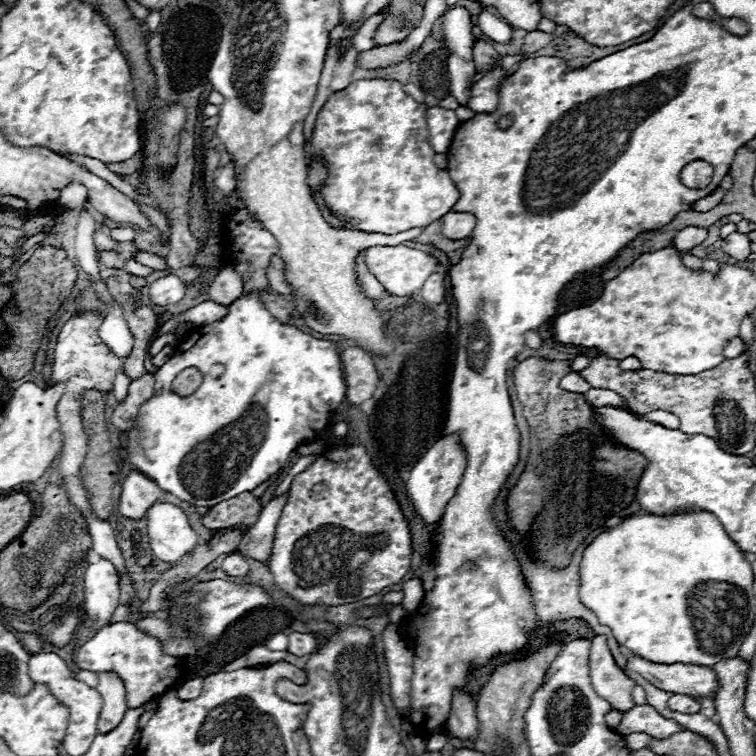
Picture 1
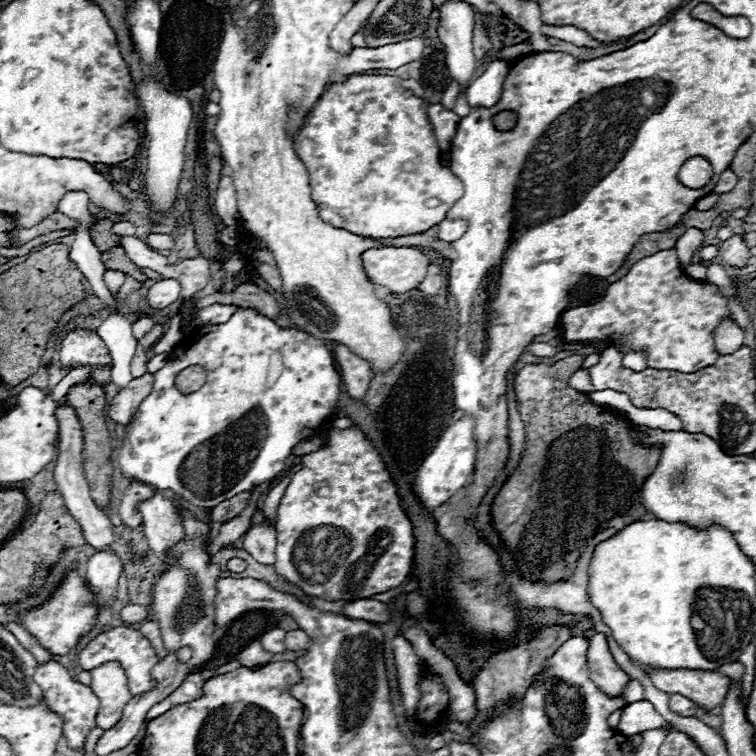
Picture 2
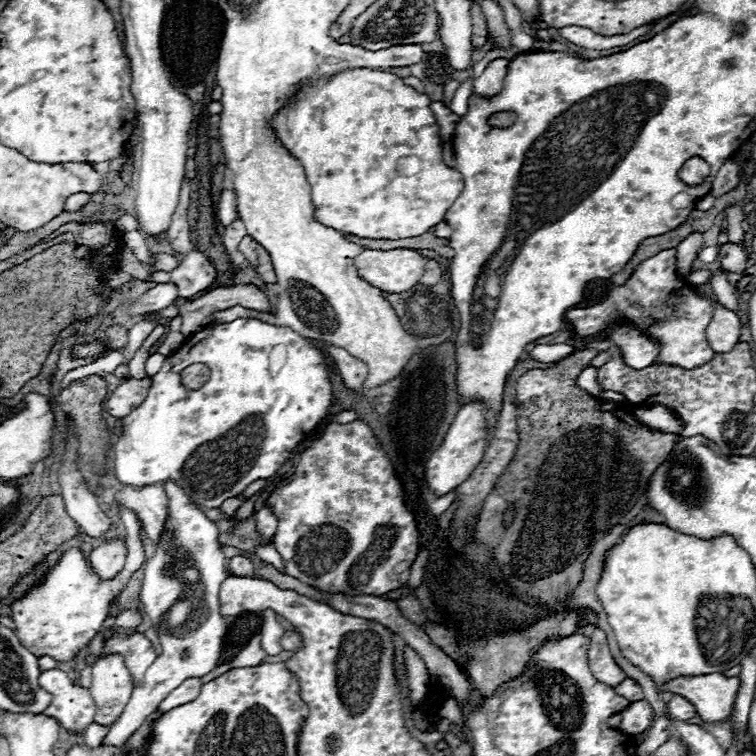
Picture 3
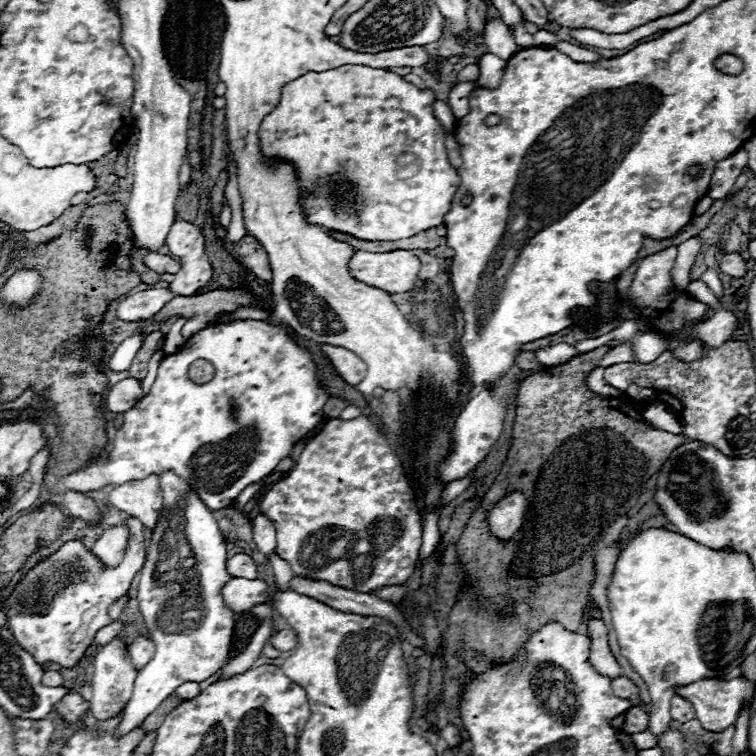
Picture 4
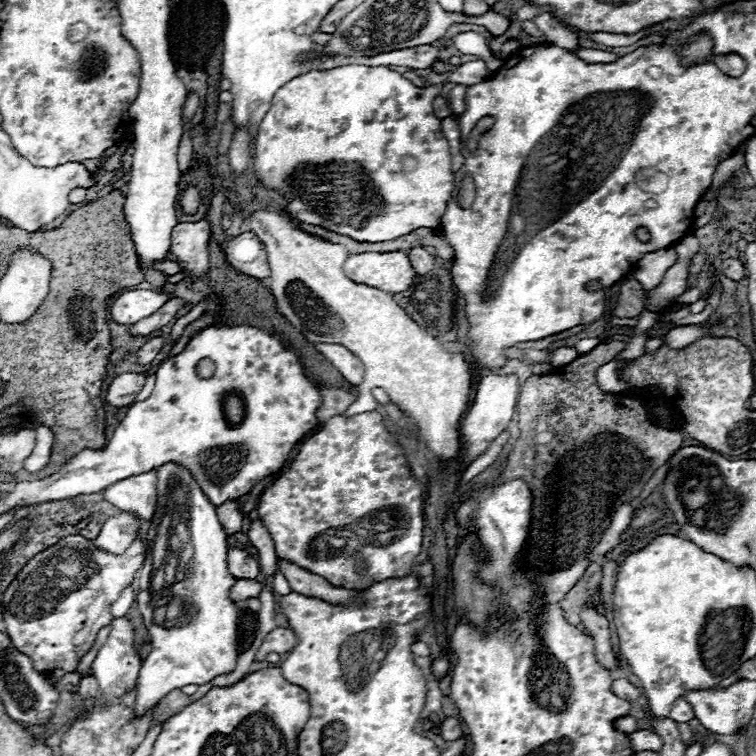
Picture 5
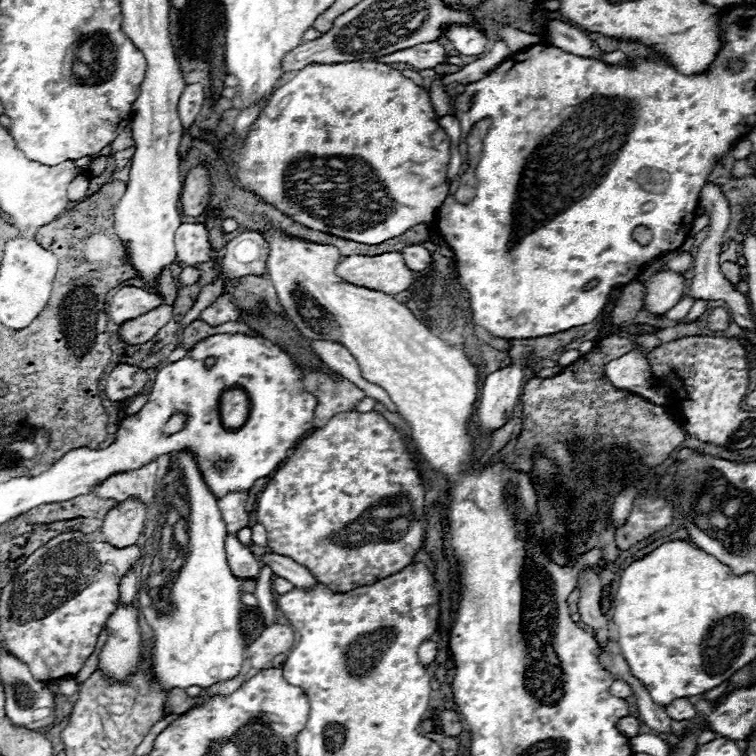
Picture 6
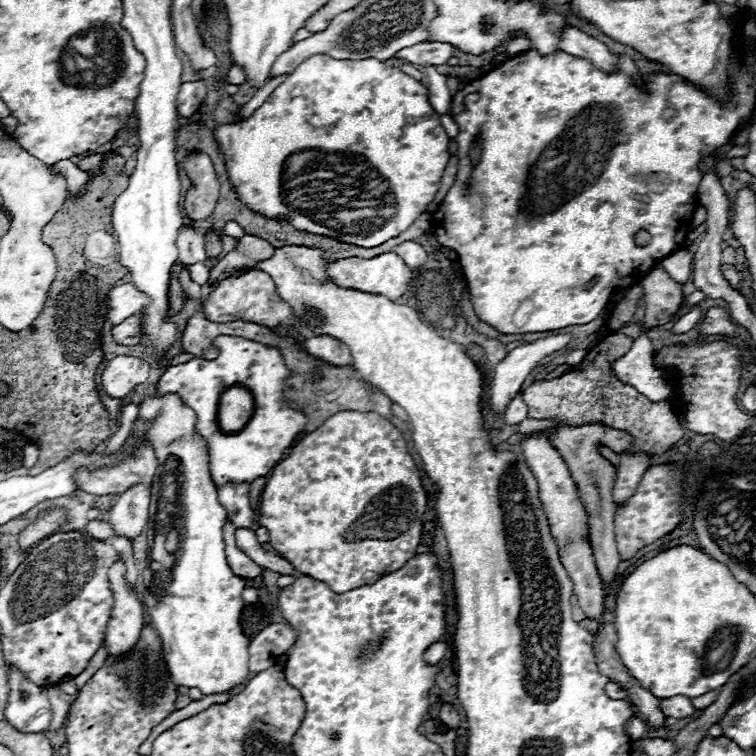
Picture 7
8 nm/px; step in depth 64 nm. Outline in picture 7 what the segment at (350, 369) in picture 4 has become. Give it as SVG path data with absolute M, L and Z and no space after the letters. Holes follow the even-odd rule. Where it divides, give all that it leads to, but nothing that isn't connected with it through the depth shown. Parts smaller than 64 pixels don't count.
M316 336L316 338L308 338L304 342L304 346L312 356L316 356L318 360L324 360L332 366L352 366L354 364L348 346L336 338Z

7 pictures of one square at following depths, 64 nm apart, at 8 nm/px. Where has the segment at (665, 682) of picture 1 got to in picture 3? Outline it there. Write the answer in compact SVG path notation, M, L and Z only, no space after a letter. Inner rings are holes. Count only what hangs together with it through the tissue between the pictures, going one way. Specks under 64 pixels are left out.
M700 674L700 676L678 676L664 684L666 692L680 694L696 706L696 712L706 722L726 720L732 712L740 680L726 678L722 674Z

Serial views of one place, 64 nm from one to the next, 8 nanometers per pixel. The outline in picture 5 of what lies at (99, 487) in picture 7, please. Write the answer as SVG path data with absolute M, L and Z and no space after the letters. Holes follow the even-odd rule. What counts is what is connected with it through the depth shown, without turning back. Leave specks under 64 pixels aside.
M156 470L120 480L104 490L104 498L116 508L138 516L140 520L150 520L158 504L156 480Z

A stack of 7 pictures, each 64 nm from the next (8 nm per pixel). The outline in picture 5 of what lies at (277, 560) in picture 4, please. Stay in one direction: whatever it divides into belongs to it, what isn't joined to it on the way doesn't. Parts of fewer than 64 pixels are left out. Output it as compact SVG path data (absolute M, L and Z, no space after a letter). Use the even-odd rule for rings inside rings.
M278 570L278 572L274 572L272 586L274 586L274 592L278 592L278 594L288 594L288 592L292 592L292 590L290 590L290 586L288 586L288 580L284 578L284 574L282 574L280 570Z

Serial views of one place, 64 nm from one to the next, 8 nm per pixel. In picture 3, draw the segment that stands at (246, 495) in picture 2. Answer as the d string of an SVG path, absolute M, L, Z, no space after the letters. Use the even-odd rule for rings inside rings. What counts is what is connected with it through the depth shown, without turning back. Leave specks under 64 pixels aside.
M240 494L240 496L234 496L234 498L228 498L228 500L220 506L220 512L226 514L226 516L232 516L244 502L246 502L246 496L242 496L242 494Z

